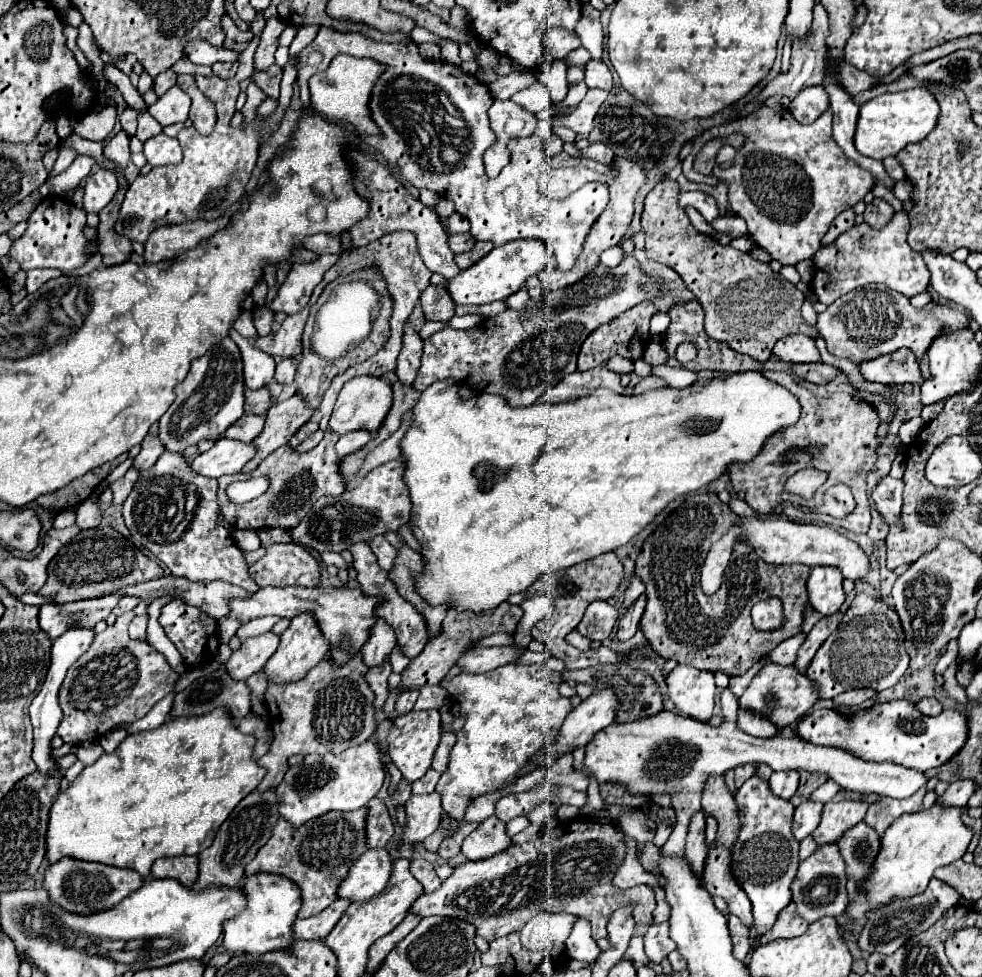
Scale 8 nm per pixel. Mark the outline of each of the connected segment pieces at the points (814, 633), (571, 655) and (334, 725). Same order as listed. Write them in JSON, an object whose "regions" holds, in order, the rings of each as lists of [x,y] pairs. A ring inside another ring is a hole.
{"regions":[[[[834,613],[834,615],[830,615],[830,617],[822,617],[822,619],[814,625],[814,629],[806,635],[806,641],[802,643],[802,647],[800,647],[800,651],[798,651],[798,657],[796,657],[796,661],[794,661],[796,671],[806,671],[806,669],[808,669],[808,665],[810,665],[810,661],[814,659],[816,651],[818,651],[818,649],[822,647],[822,643],[830,637],[830,633],[840,625],[840,621],[842,621],[842,613]]],[[[604,553],[604,555],[598,555],[596,559],[590,559],[586,563],[578,563],[574,567],[568,567],[568,569],[562,569],[562,571],[556,571],[556,573],[550,573],[550,575],[542,575],[528,591],[526,595],[528,597],[534,597],[534,595],[550,595],[550,599],[554,601],[556,609],[544,617],[542,621],[538,621],[534,627],[532,627],[532,633],[534,633],[534,639],[536,641],[542,641],[546,645],[546,649],[564,659],[568,669],[584,669],[588,665],[594,665],[594,657],[582,657],[582,651],[578,649],[572,649],[564,637],[578,627],[578,623],[582,621],[582,615],[586,611],[586,607],[592,603],[592,601],[598,601],[598,599],[610,599],[614,597],[614,591],[618,589],[622,581],[622,565],[618,561],[618,557],[614,553]]],[[[358,653],[354,661],[348,661],[340,669],[334,669],[330,665],[330,659],[324,659],[322,663],[318,663],[318,667],[310,671],[310,675],[306,675],[306,679],[300,679],[298,683],[268,685],[266,707],[270,715],[270,727],[274,731],[274,741],[270,745],[270,751],[262,759],[258,759],[258,765],[266,769],[266,775],[256,791],[268,791],[278,787],[288,769],[288,757],[296,753],[340,755],[348,747],[360,745],[368,741],[370,735],[374,735],[374,693],[364,681],[366,671],[368,669],[362,661],[362,655]]]]}

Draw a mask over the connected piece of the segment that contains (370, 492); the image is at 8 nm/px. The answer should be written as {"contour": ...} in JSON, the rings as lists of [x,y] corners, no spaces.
{"contour":[[[388,461],[382,467],[370,471],[354,489],[344,491],[340,497],[322,497],[314,503],[312,511],[294,527],[290,533],[296,543],[312,547],[320,553],[334,551],[342,553],[350,549],[354,543],[370,541],[376,535],[386,535],[388,531],[396,531],[410,521],[410,495],[402,481],[404,461]]]}

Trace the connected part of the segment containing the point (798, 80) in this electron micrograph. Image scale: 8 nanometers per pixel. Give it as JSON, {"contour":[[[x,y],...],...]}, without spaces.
{"contour":[[[818,1],[816,9],[814,9],[814,23],[812,23],[810,37],[804,37],[804,39],[796,41],[794,47],[792,47],[792,67],[790,67],[790,71],[786,75],[780,73],[772,83],[768,83],[764,87],[764,91],[760,93],[758,101],[754,101],[746,107],[746,113],[752,113],[758,107],[758,103],[764,103],[764,99],[772,97],[774,93],[780,93],[780,95],[786,95],[788,99],[794,99],[802,89],[812,87],[812,85],[820,85],[824,81],[824,67],[826,67],[826,41],[824,39],[828,37],[828,33],[830,33],[828,31],[828,13]]]}

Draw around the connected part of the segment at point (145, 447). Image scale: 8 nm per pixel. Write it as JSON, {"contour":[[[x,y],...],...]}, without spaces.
{"contour":[[[154,423],[154,425],[150,427],[148,435],[146,435],[144,441],[142,441],[142,451],[140,451],[140,453],[136,455],[136,459],[134,459],[134,467],[140,469],[140,471],[150,469],[164,451],[166,451],[166,449],[162,447],[162,441],[158,439],[158,423]]]}

